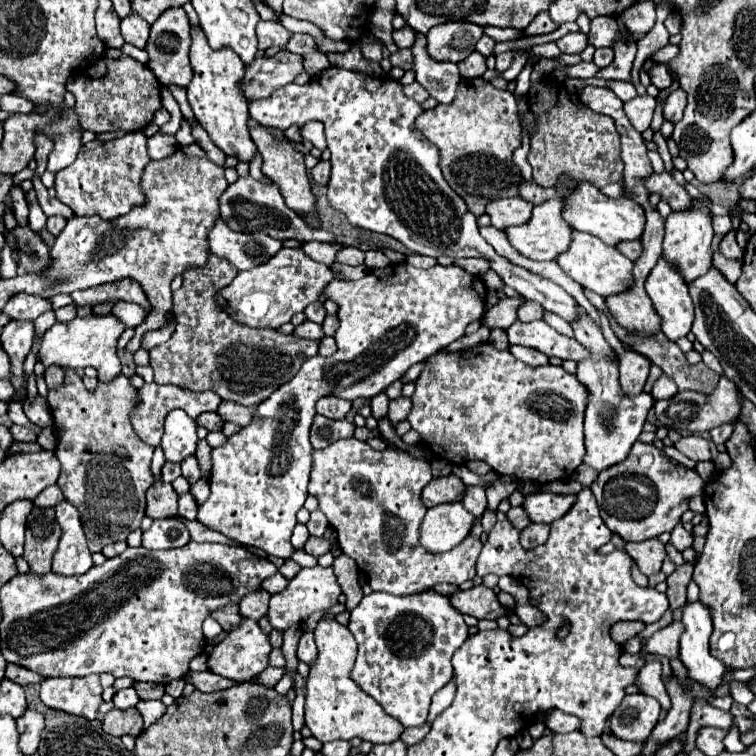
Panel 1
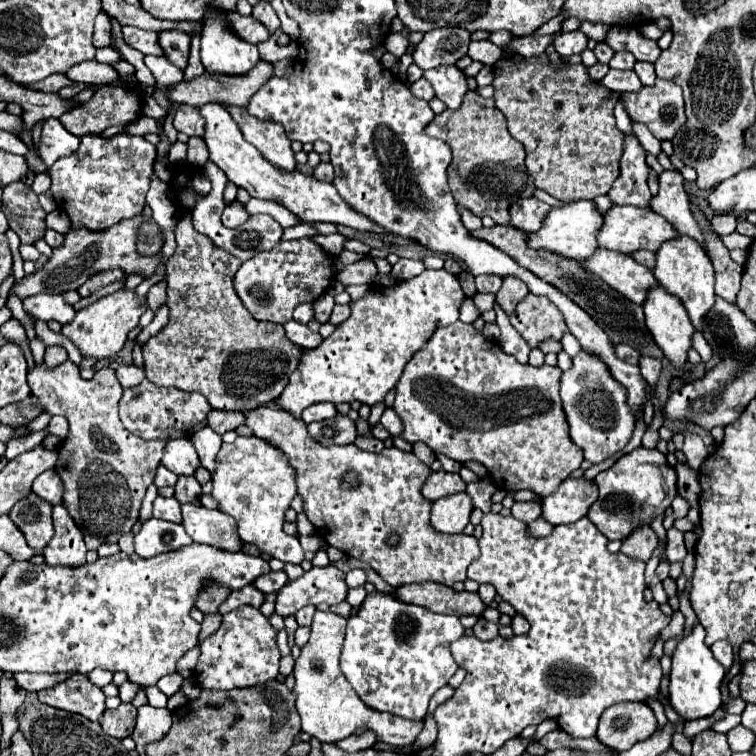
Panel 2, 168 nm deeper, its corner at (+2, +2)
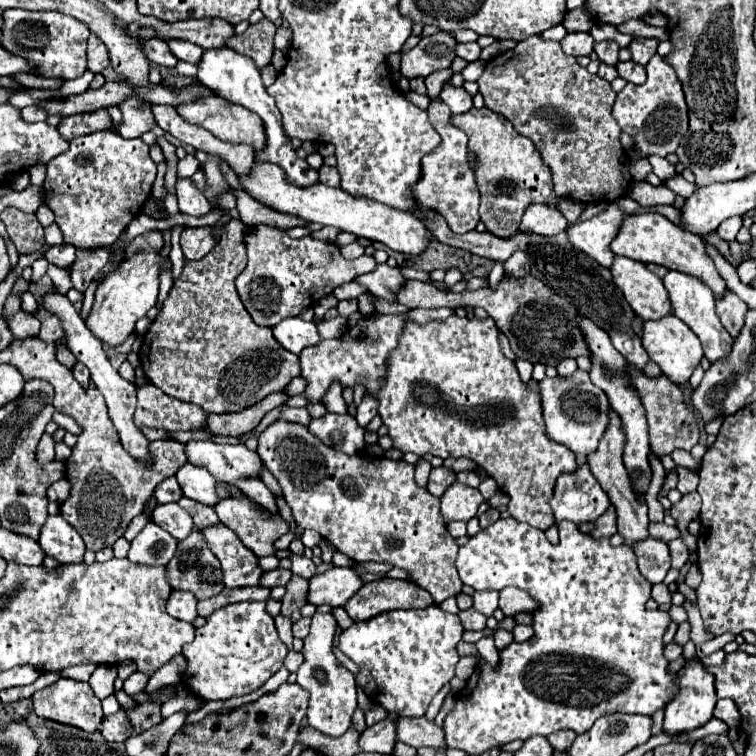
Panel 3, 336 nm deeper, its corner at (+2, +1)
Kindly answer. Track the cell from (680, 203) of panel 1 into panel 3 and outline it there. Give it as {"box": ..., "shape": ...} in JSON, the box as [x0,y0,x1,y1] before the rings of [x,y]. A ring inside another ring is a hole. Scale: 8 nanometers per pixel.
{"box":[716,291,748,339],"shape":[[[726,291],[726,295],[716,301],[718,317],[720,317],[722,325],[726,327],[726,331],[734,339],[740,335],[740,329],[744,325],[744,313],[746,313],[746,309],[748,309],[746,303],[742,299],[738,299],[738,295],[734,295],[732,291]]]}

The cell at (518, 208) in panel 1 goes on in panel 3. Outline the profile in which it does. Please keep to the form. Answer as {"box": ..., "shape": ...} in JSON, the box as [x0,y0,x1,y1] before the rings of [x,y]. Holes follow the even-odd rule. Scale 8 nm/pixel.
{"box":[520,203,568,235],"shape":[[[536,203],[536,205],[530,205],[528,211],[524,213],[522,217],[522,223],[520,223],[520,231],[526,231],[530,229],[532,233],[536,235],[556,235],[560,231],[564,231],[568,227],[568,221],[566,217],[558,211],[558,209],[552,209],[552,207],[546,207],[542,203]]]}

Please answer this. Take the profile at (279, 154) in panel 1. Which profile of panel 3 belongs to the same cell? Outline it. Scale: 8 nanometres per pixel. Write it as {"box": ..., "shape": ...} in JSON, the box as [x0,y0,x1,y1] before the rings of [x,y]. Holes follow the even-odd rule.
{"box":[176,95,264,149],"shape":[[[208,95],[204,99],[194,99],[192,103],[182,103],[176,105],[178,115],[194,125],[200,125],[208,129],[212,135],[216,135],[220,141],[230,141],[230,143],[246,143],[252,149],[262,149],[264,147],[264,125],[260,117],[256,117],[252,111],[246,111],[246,107],[232,105],[226,99],[220,99],[216,95]]]}

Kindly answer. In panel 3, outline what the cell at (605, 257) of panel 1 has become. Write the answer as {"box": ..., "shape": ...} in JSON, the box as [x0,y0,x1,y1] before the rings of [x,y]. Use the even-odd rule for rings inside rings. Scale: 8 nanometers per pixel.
{"box":[610,255,672,321],"shape":[[[616,255],[610,271],[638,317],[648,321],[662,319],[662,315],[672,313],[668,291],[662,279],[648,271],[644,263]]]}

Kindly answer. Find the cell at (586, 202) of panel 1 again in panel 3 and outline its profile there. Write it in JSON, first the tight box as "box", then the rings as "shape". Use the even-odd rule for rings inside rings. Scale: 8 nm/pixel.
{"box":[610,213,726,299],"shape":[[[658,213],[628,215],[620,227],[620,235],[612,241],[610,247],[616,255],[628,257],[628,259],[634,259],[640,263],[664,265],[666,269],[674,269],[674,271],[698,277],[698,279],[702,279],[704,285],[708,285],[712,289],[716,299],[720,299],[720,295],[724,295],[724,291],[726,291],[726,283],[718,275],[714,261],[708,257],[702,239],[698,235],[682,231],[680,227],[676,227],[672,221],[668,221],[666,217],[662,217]]]}

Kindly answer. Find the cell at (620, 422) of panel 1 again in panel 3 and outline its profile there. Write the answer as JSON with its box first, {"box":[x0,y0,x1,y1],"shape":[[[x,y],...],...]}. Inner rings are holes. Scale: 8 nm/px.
{"box":[538,369,610,455],"shape":[[[576,369],[570,377],[554,377],[554,379],[546,377],[538,385],[540,385],[540,405],[544,409],[544,425],[546,425],[544,433],[548,435],[548,439],[568,447],[574,453],[582,453],[582,455],[594,453],[604,429],[608,427],[608,405],[610,403],[608,403],[608,397],[604,395],[604,391],[598,389],[590,381],[590,375],[582,369]]]}

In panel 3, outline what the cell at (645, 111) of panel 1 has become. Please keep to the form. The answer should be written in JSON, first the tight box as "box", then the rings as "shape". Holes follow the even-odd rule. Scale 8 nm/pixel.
{"box":[650,155,678,183],"shape":[[[652,155],[650,159],[650,165],[652,165],[652,171],[658,175],[658,179],[664,183],[664,181],[668,181],[668,179],[672,179],[678,171],[676,171],[676,165],[672,165],[668,159],[660,159],[660,157],[656,157],[656,155]]]}

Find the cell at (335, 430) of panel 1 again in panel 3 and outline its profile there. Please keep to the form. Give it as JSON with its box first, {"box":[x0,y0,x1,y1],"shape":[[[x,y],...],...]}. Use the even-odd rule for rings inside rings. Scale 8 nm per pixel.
{"box":[308,413,364,455],"shape":[[[326,413],[324,417],[312,419],[308,429],[328,447],[344,451],[348,455],[360,453],[364,449],[364,429],[356,423],[352,415]]]}

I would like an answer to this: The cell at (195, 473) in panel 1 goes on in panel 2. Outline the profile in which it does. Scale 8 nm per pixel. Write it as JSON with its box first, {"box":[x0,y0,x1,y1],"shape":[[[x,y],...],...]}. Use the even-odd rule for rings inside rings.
{"box":[176,478,202,502],"shape":[[[180,478],[176,482],[176,498],[178,502],[198,502],[198,496],[202,494],[198,480],[192,478]]]}

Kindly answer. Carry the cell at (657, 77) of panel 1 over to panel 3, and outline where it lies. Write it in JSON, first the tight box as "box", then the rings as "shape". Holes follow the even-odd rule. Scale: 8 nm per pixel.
{"box":[616,61,646,85],"shape":[[[618,61],[616,71],[622,79],[626,79],[628,83],[634,83],[634,85],[642,85],[646,81],[646,69],[634,61]]]}

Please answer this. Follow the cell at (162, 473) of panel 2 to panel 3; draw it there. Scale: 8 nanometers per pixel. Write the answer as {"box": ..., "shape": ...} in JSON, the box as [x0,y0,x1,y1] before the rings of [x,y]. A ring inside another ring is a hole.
{"box":[154,477,182,505],"shape":[[[176,477],[164,479],[164,481],[156,487],[154,497],[156,497],[158,505],[164,505],[164,503],[176,503],[176,501],[182,497],[182,491],[180,491],[180,485],[176,483]]]}

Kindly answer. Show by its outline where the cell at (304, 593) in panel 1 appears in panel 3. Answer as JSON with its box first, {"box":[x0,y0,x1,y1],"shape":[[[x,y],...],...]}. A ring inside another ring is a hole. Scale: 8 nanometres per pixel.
{"box":[308,567,362,607],"shape":[[[332,567],[330,571],[310,579],[308,603],[342,607],[362,587],[360,575],[352,567]]]}

